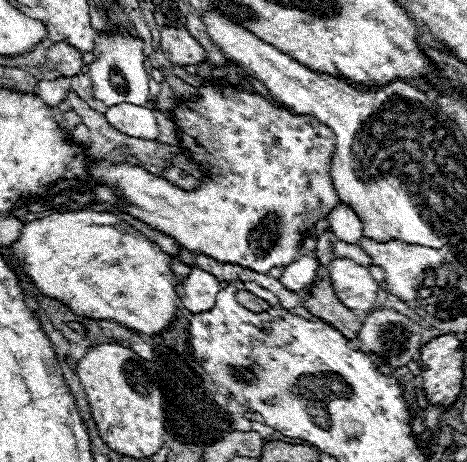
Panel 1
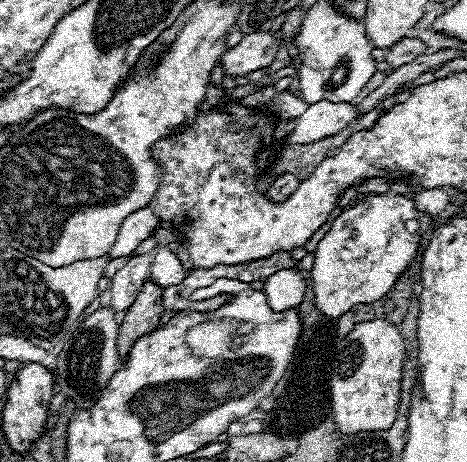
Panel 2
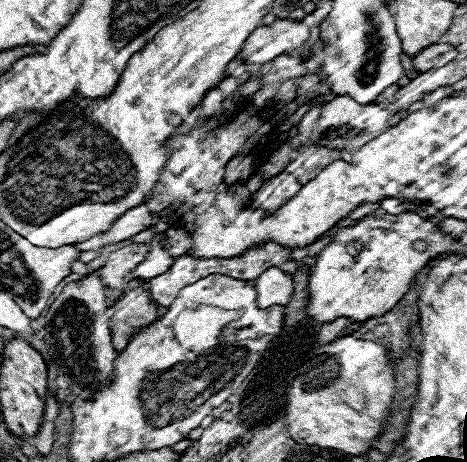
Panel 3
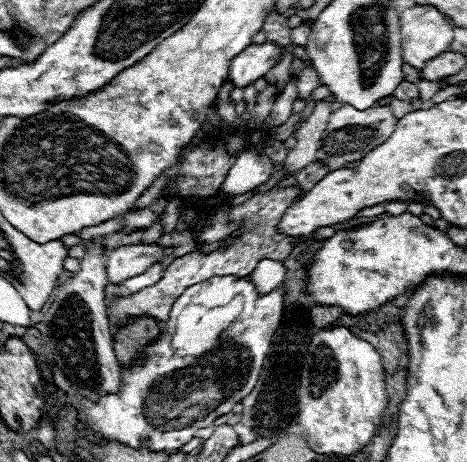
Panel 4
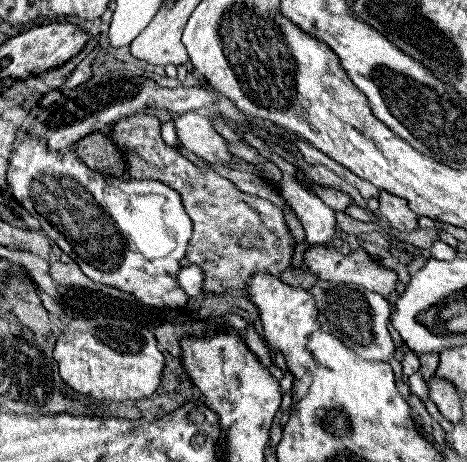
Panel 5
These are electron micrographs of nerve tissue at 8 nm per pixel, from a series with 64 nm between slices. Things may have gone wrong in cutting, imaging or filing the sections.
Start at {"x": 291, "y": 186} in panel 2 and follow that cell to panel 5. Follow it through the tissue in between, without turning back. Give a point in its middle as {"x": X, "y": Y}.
{"x": 240, "y": 240}

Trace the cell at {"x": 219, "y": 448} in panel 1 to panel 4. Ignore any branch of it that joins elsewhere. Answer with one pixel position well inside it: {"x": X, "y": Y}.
{"x": 215, "y": 448}

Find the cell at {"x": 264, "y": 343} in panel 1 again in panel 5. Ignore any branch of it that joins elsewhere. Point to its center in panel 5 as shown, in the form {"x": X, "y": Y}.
{"x": 69, "y": 201}

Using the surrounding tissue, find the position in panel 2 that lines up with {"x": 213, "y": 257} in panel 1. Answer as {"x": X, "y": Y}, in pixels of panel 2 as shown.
{"x": 267, "y": 261}

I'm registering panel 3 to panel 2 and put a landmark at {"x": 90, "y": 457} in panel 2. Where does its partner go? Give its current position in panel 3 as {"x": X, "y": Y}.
{"x": 88, "y": 440}

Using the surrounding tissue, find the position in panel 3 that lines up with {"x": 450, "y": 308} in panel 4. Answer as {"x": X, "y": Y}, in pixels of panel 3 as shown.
{"x": 460, "y": 293}

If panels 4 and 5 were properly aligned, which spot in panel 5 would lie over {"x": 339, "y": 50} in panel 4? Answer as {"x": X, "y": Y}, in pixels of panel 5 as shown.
{"x": 439, "y": 287}

